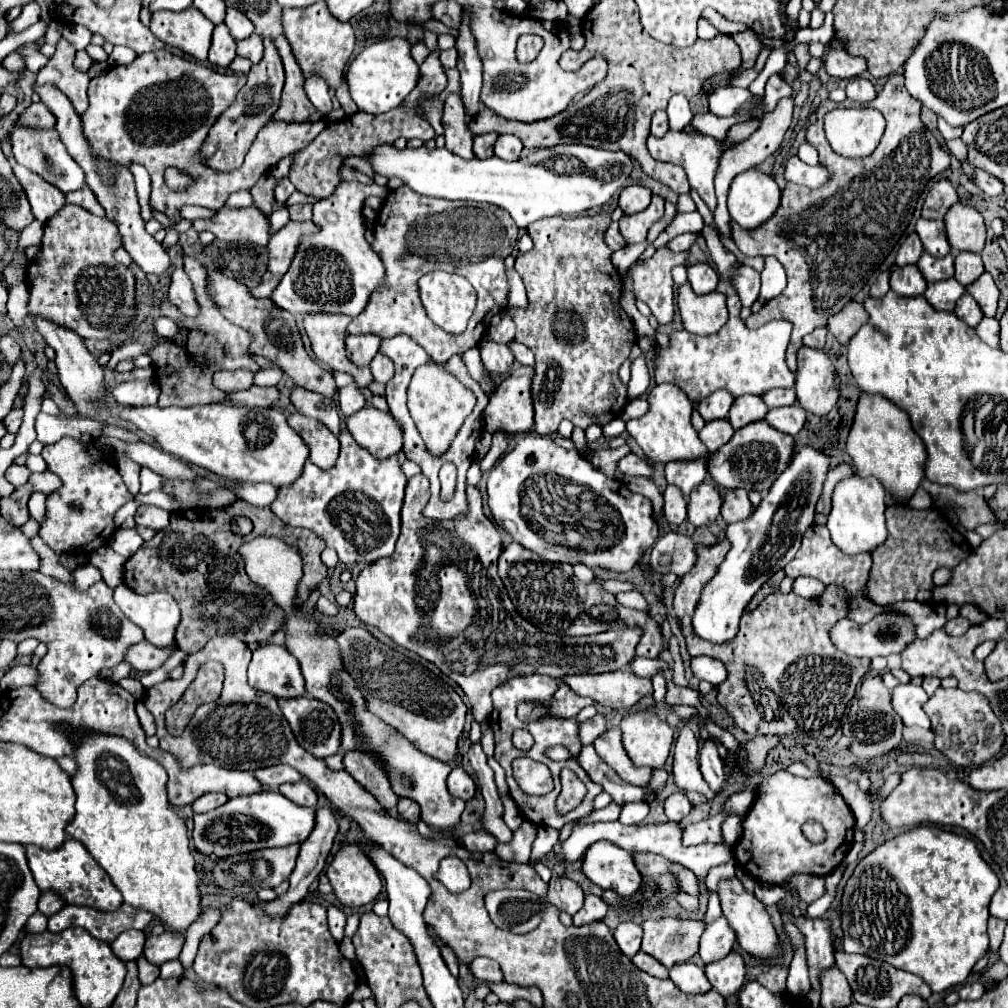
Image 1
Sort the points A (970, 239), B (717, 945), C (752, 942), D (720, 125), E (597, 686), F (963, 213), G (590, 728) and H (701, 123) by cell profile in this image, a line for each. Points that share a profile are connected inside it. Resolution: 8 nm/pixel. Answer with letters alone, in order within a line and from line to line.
A F
B
C
D H
E
G

